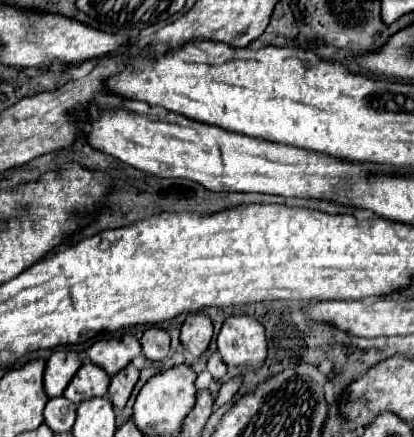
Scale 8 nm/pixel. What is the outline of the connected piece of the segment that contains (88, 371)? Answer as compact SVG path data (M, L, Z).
M85 360L83 366L77 370L77 374L73 376L73 380L69 382L69 386L65 388L63 396L75 404L85 402L89 398L97 398L97 396L105 396L107 388L109 388L109 376L103 368L95 366L93 362Z

